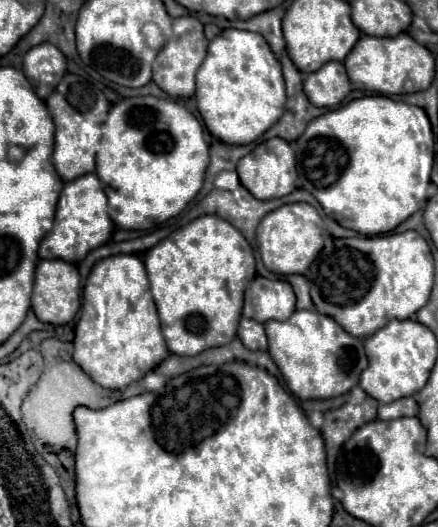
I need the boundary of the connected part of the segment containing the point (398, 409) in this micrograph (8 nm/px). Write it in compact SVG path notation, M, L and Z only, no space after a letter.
M404 397L378 407L378 419L382 421L390 421L398 417L414 417L414 415L418 415L418 405L412 397Z

